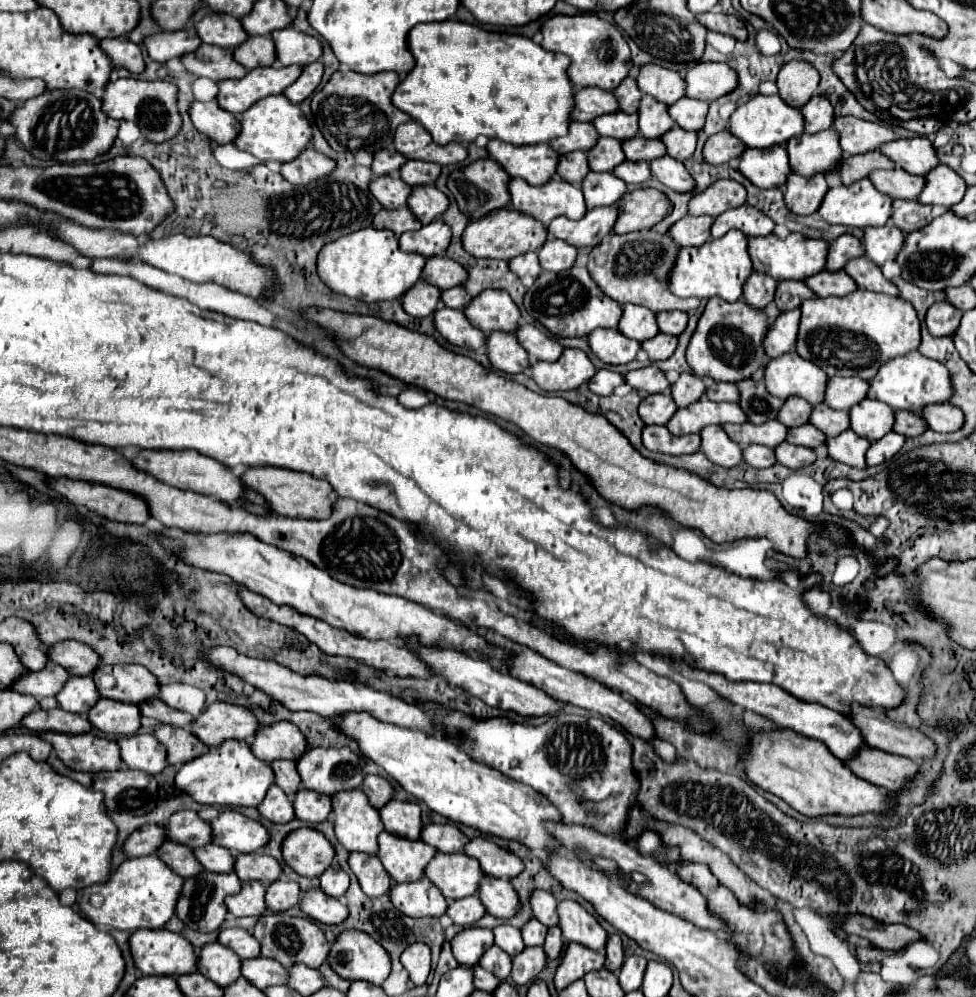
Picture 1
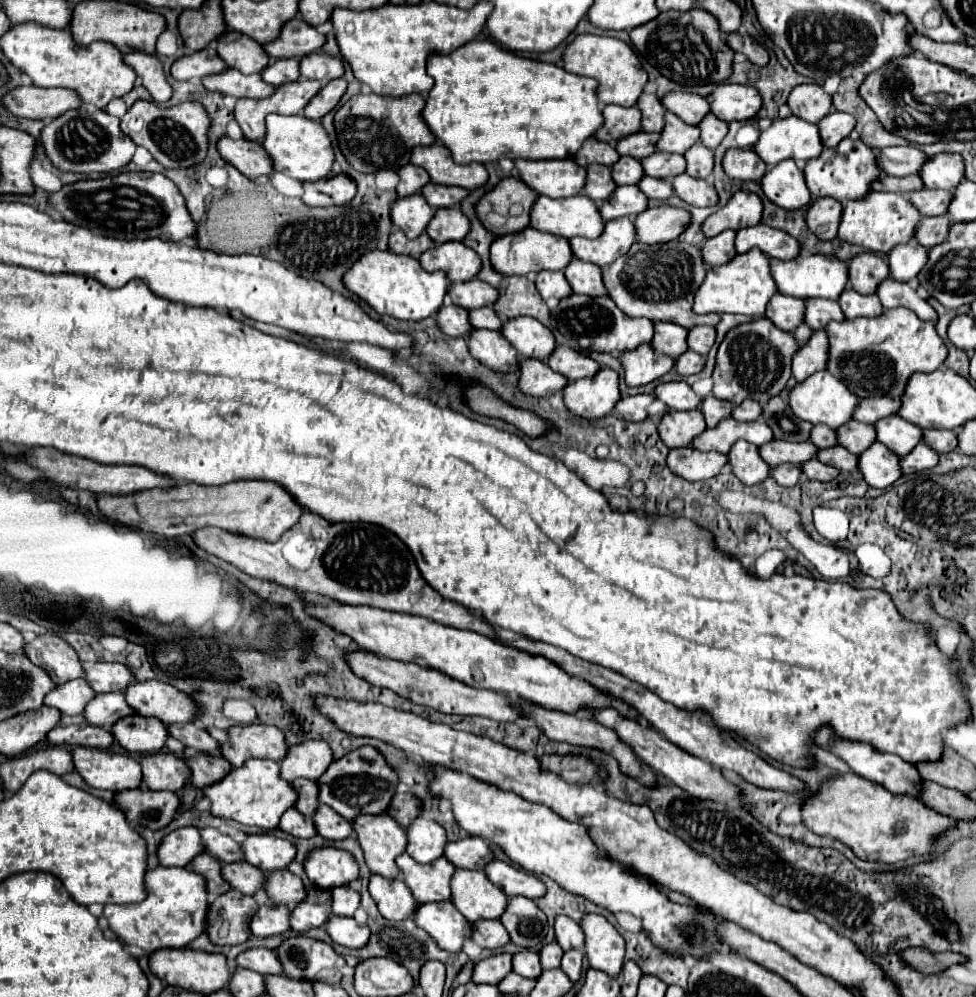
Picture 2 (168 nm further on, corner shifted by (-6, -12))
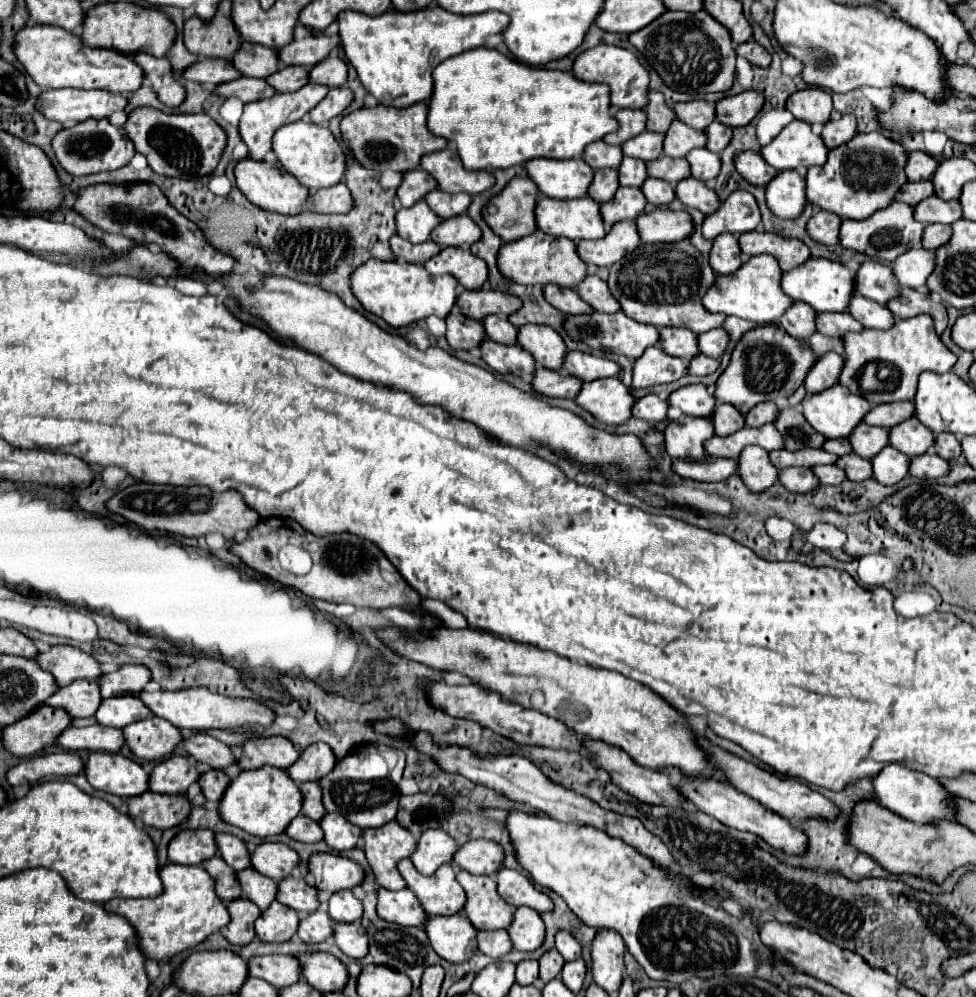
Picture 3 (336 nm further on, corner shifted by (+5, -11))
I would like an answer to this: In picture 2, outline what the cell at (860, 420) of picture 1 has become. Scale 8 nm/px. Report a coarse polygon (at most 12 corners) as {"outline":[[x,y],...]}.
{"outline":[[899,415],[875,423],[879,441],[899,457],[923,441],[923,429]]}

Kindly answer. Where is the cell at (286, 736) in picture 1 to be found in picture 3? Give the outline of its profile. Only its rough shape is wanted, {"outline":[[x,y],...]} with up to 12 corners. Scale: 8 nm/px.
{"outline":[[324,742],[304,748],[286,772],[296,784],[320,780],[332,766]]}

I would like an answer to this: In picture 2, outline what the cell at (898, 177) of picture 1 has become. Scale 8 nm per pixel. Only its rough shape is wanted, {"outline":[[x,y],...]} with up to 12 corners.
{"outline":[[917,191],[911,203],[925,217],[947,215],[951,191]]}

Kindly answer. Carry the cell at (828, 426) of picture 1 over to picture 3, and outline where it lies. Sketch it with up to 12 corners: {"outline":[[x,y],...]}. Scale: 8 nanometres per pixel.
{"outline":[[862,424],[848,436],[870,460],[888,444],[888,430]]}

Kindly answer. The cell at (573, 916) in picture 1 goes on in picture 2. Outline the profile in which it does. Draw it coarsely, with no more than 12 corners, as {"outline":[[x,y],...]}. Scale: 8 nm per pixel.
{"outline":[[585,915],[585,955],[619,977],[625,939],[601,915]]}

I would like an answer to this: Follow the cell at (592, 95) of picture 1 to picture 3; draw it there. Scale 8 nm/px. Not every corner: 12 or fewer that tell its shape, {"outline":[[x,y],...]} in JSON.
{"outline":[[618,110],[620,130],[606,134],[608,144],[624,144],[644,132],[644,110]]}

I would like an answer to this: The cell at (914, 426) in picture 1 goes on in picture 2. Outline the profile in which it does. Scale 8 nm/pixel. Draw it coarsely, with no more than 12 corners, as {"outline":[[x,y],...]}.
{"outline":[[925,431],[923,439],[939,453],[957,451],[955,431]]}

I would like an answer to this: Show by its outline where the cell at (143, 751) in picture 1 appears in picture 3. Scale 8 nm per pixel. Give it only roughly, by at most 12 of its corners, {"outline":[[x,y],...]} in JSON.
{"outline":[[184,756],[158,762],[150,790],[184,794],[200,772]]}

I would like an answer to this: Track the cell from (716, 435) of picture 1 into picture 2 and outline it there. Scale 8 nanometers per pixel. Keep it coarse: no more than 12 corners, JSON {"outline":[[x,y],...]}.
{"outline":[[743,439],[731,447],[729,465],[745,485],[771,475],[759,447]]}

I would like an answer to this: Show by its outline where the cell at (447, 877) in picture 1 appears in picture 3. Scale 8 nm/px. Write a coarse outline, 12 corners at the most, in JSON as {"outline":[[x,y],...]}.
{"outline":[[458,870],[476,930],[508,928],[514,908],[492,876]]}

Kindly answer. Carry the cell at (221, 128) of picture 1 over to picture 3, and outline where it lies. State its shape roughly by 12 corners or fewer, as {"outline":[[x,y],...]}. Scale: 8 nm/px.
{"outline":[[272,158],[238,160],[238,190],[256,206],[298,214],[308,188]]}

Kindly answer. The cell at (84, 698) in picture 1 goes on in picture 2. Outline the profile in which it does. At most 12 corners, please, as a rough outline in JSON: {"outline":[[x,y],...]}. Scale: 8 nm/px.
{"outline":[[99,693],[87,705],[91,725],[111,729],[135,709],[123,693]]}

